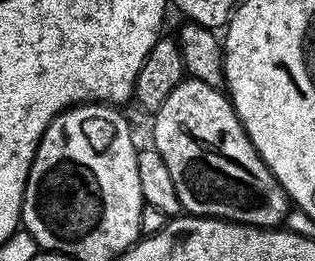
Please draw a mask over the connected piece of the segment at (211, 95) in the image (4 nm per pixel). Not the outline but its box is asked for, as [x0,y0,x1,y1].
[152,77,292,228]

